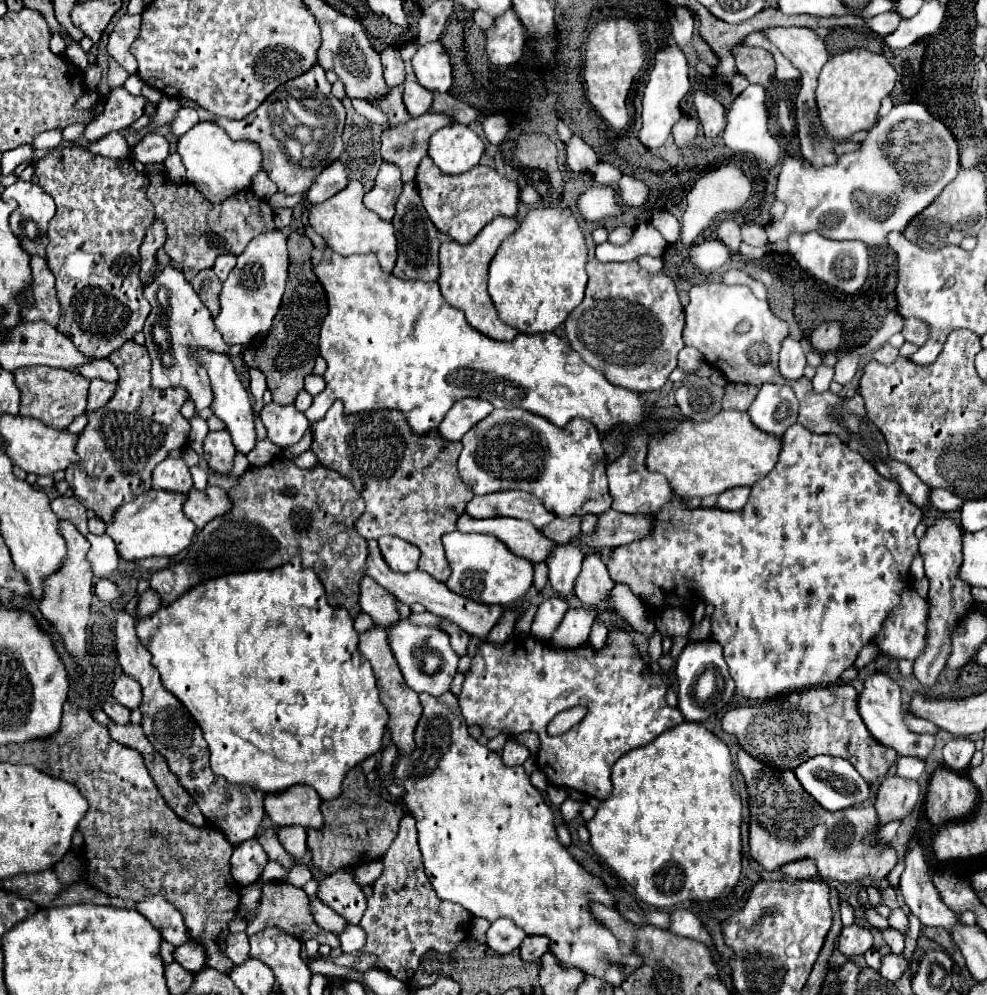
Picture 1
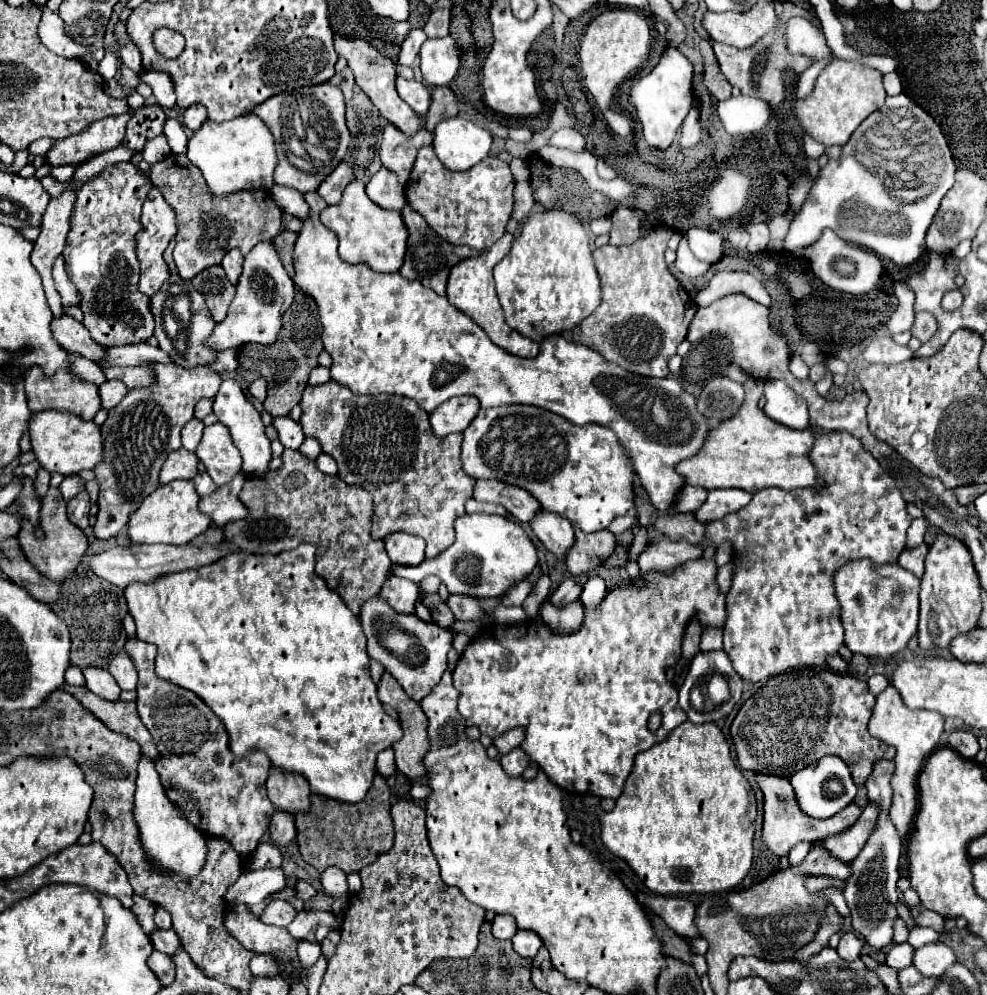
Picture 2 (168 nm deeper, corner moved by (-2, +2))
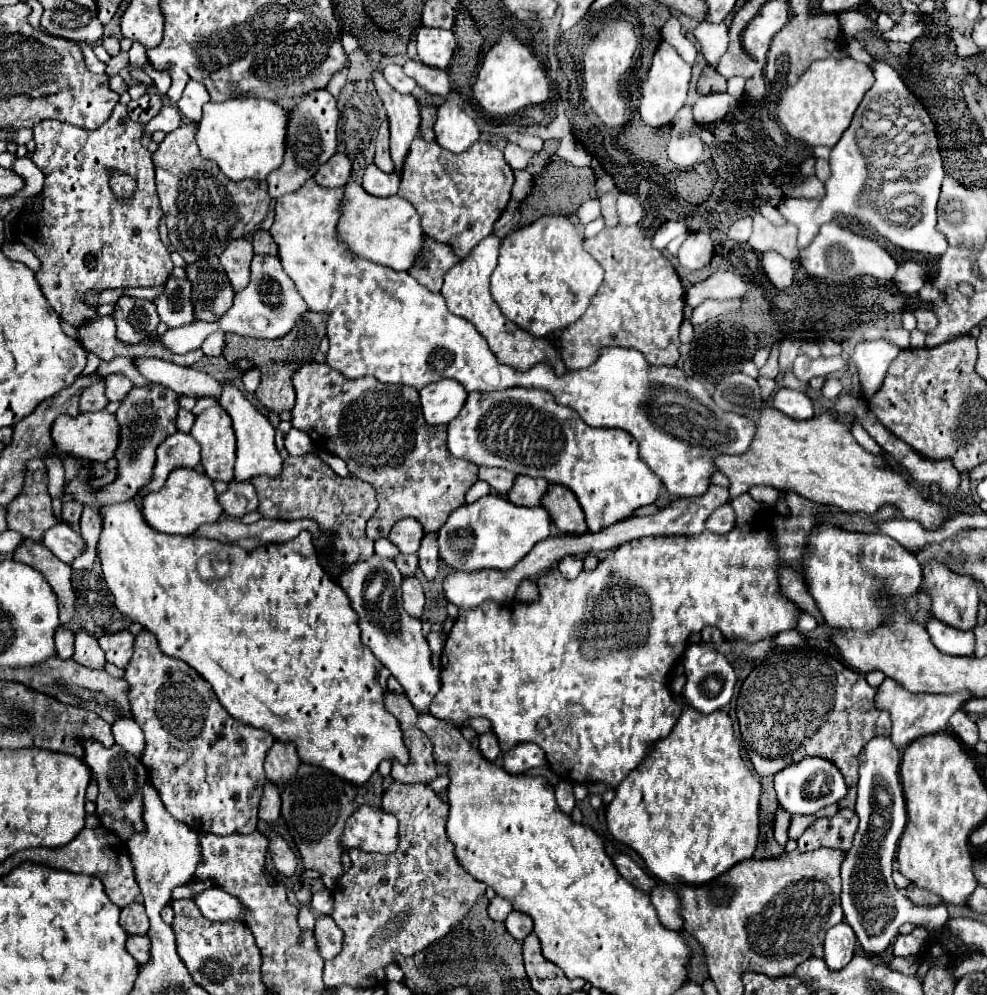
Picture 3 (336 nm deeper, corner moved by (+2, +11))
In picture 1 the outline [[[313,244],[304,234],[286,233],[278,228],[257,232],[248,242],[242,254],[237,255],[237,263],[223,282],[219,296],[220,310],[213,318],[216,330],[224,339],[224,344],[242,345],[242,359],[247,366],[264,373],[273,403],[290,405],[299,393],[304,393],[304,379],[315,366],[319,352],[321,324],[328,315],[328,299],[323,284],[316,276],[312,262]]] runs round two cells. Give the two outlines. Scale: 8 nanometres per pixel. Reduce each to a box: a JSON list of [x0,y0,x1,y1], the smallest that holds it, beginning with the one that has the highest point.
[[213,228,289,347],[242,232,328,405]]

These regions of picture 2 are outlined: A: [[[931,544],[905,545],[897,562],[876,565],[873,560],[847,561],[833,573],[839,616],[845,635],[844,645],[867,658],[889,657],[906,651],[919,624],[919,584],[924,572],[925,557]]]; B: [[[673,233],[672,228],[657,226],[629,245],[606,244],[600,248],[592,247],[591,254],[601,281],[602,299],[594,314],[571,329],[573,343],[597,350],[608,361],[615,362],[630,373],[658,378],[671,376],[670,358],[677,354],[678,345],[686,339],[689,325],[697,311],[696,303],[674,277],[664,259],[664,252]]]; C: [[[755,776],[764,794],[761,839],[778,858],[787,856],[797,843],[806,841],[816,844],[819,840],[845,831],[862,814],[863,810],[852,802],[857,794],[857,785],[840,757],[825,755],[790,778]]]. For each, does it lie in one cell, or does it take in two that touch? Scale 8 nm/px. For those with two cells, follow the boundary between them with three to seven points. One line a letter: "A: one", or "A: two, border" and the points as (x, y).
A: two, border (896, 562), (908, 569), (919, 578)
B: one
C: two, border (789, 778), (789, 784), (797, 806), (808, 816), (819, 819), (828, 818), (852, 802)

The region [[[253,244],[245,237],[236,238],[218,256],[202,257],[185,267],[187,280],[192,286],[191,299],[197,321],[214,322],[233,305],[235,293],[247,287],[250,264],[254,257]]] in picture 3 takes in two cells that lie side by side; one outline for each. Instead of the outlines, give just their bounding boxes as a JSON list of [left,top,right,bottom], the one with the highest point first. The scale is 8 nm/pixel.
[[218,237,254,291],[185,256,236,322]]

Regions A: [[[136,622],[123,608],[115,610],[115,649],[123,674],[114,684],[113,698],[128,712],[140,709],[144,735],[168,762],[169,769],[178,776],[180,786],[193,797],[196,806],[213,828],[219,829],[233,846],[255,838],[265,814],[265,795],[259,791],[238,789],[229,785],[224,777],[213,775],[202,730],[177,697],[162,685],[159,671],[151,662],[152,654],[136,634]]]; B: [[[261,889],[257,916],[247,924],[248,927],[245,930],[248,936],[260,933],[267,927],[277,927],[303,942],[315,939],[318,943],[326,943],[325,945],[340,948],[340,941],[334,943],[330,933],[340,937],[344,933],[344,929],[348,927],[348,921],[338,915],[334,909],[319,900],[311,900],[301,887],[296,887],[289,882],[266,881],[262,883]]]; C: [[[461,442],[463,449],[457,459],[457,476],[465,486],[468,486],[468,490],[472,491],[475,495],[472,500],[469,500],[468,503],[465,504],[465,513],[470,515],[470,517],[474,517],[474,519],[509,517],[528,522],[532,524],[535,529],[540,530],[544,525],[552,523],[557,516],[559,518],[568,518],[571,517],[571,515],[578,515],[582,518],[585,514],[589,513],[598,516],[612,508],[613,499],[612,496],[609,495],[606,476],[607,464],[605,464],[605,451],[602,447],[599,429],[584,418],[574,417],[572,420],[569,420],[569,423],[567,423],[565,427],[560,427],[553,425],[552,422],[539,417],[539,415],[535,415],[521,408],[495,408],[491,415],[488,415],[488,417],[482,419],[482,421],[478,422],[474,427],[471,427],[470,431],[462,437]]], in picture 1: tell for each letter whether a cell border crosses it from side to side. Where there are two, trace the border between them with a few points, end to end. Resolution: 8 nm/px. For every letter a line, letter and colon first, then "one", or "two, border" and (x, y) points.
A: two, border (123, 674), (131, 676), (141, 687), (142, 697), (139, 708)
B: two, border (311, 900), (309, 907), (312, 918), (329, 933)
C: two, border (475, 496), (501, 490), (523, 490), (535, 497), (556, 516)

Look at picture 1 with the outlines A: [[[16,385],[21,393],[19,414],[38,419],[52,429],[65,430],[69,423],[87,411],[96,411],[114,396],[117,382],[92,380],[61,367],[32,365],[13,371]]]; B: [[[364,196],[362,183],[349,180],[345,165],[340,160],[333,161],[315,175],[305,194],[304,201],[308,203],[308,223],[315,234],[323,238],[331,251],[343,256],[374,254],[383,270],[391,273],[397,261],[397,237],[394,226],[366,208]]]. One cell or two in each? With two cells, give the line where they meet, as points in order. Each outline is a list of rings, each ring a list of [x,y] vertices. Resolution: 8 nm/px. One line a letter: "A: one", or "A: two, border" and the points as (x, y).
A: two, border (90, 380), (86, 395), (87, 410)
B: two, border (349, 180), (338, 192), (328, 198), (317, 203), (308, 204)

